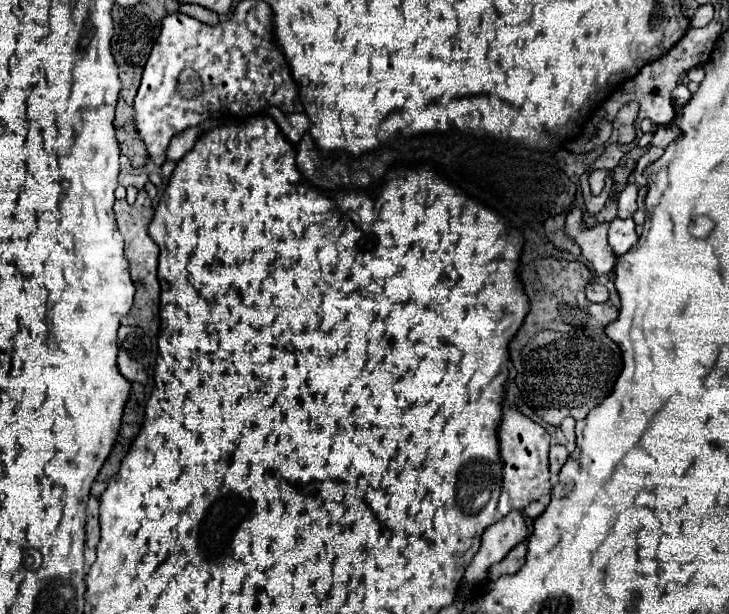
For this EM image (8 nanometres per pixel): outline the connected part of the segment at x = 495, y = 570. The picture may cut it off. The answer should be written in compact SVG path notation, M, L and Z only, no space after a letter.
M527 542L515 546L509 556L505 556L499 564L491 566L489 570L489 580L497 580L499 576L505 576L505 574L515 574L517 570L523 568L525 564L525 554L527 554Z

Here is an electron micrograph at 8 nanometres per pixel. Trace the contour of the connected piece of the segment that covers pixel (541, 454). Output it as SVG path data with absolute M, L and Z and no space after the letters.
M503 408L503 420L499 424L499 448L503 458L503 488L499 496L499 518L505 518L505 514L519 510L525 516L525 508L539 500L543 494L551 492L549 482L549 440L551 436L545 432L543 426L535 424L521 412L513 408Z

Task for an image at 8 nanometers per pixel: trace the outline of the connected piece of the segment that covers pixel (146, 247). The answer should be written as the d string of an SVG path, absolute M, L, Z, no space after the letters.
M139 190L139 196L133 206L129 206L125 200L115 200L113 212L119 224L119 230L125 238L125 256L131 264L131 280L135 284L135 304L129 310L129 314L123 318L125 326L139 326L147 336L157 336L161 318L159 318L159 280L157 280L157 256L159 256L159 246L151 240L147 226L153 218L153 206L145 190Z

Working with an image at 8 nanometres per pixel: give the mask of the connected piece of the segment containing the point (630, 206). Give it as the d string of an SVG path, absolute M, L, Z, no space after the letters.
M627 184L627 188L619 194L617 202L619 202L619 218L631 218L637 210L637 186L635 184Z

